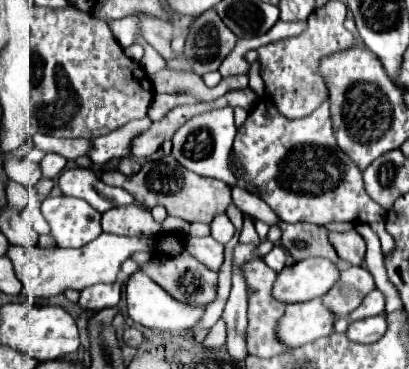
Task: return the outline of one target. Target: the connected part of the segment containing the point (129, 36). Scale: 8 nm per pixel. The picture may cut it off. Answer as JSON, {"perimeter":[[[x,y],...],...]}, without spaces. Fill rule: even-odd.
{"perimeter":[[[134,16],[130,18],[120,18],[120,20],[110,20],[110,30],[114,34],[114,38],[118,40],[118,44],[122,48],[134,44],[136,36],[140,36],[140,30],[138,30],[138,20]]]}

